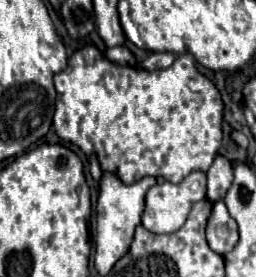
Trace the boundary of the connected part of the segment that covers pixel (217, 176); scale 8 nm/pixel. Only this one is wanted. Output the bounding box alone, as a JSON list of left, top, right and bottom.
[207,156,233,200]

